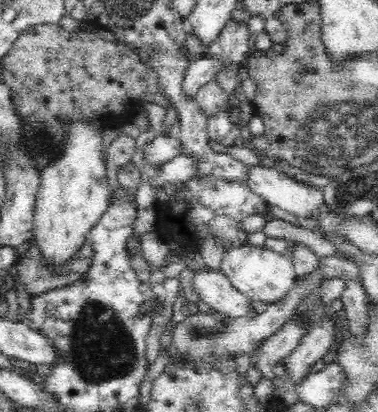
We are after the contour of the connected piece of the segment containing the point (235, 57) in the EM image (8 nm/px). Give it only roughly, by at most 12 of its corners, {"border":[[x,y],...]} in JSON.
{"border":[[235,18],[207,46],[212,60],[244,65],[251,33]]}

